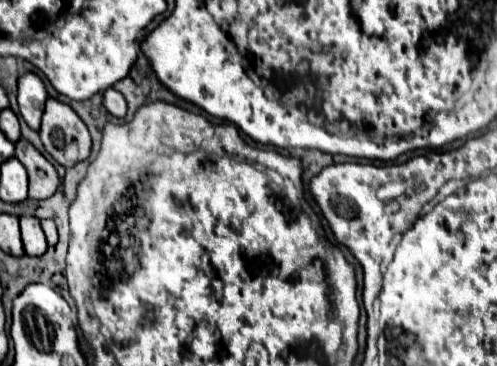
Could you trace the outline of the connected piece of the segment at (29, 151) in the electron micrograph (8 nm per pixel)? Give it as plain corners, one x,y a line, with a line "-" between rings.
20,138
16,142
16,158
24,164
28,172
28,180
30,180
28,196
30,198
44,200
58,190
60,178
58,178
56,168
28,140

